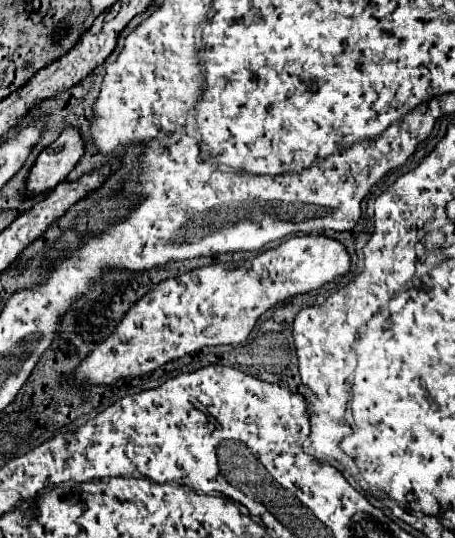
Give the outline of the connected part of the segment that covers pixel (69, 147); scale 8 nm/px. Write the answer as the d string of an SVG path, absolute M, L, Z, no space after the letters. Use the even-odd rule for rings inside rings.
M65 128L63 134L35 160L31 176L27 176L27 190L33 196L53 190L77 166L81 156L83 142L77 128Z

